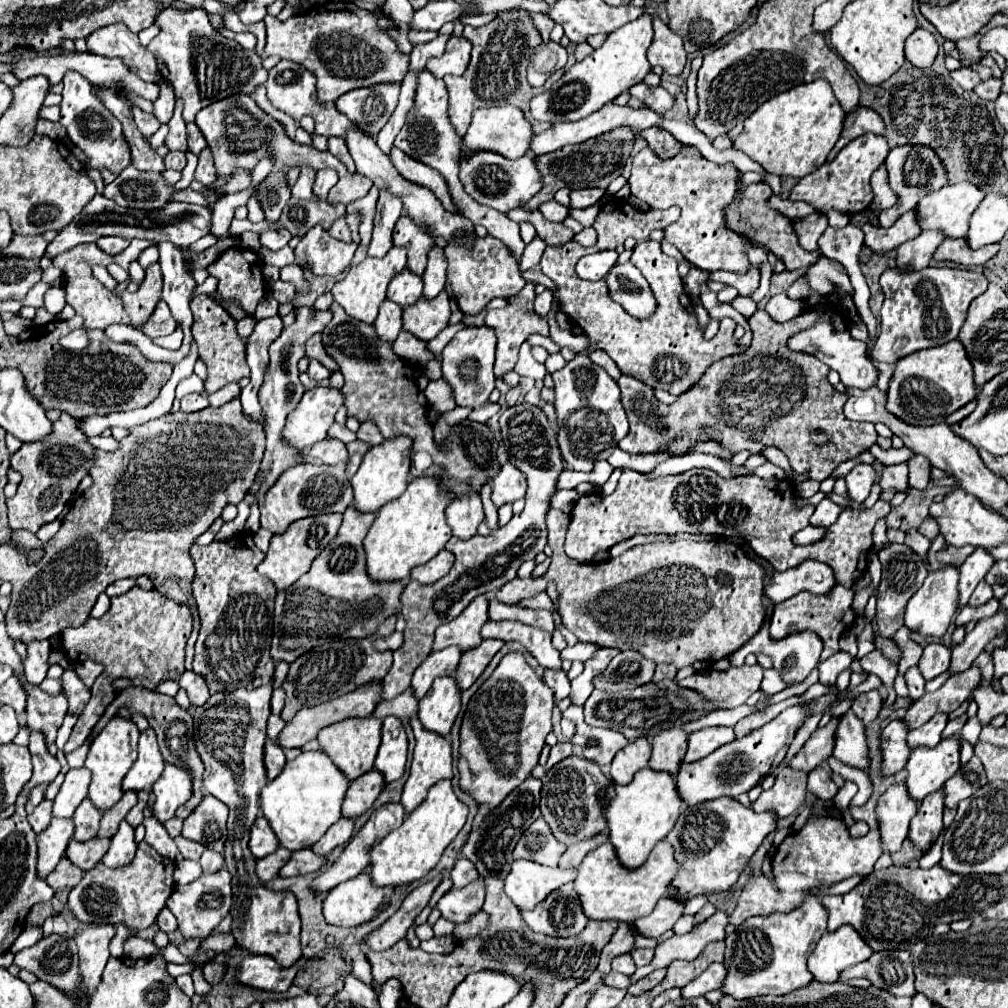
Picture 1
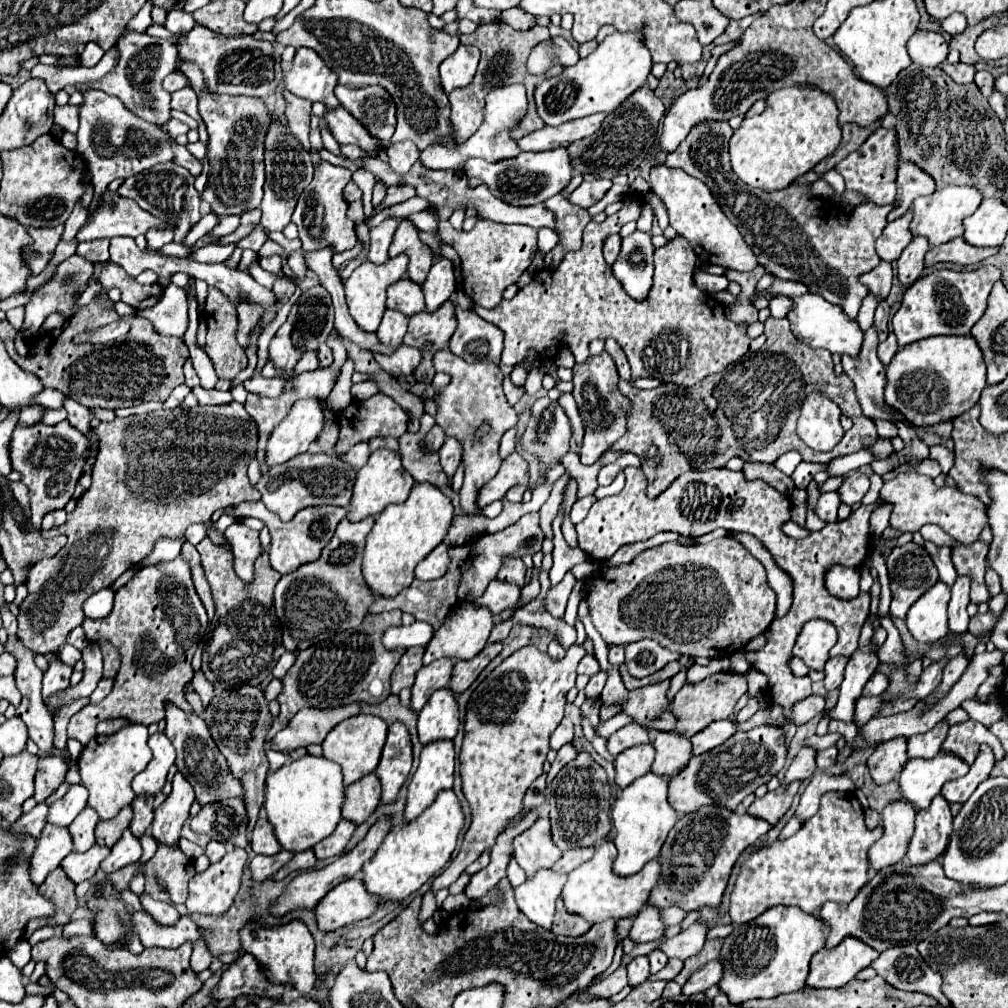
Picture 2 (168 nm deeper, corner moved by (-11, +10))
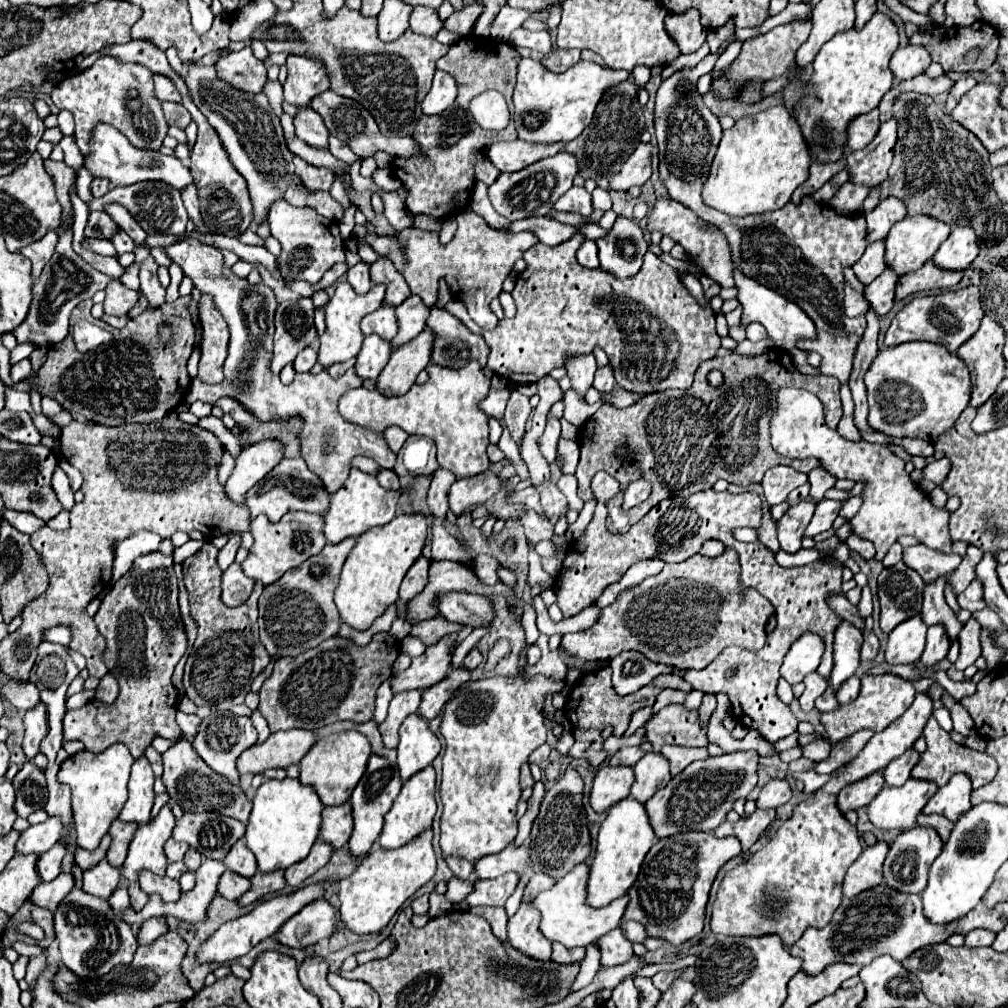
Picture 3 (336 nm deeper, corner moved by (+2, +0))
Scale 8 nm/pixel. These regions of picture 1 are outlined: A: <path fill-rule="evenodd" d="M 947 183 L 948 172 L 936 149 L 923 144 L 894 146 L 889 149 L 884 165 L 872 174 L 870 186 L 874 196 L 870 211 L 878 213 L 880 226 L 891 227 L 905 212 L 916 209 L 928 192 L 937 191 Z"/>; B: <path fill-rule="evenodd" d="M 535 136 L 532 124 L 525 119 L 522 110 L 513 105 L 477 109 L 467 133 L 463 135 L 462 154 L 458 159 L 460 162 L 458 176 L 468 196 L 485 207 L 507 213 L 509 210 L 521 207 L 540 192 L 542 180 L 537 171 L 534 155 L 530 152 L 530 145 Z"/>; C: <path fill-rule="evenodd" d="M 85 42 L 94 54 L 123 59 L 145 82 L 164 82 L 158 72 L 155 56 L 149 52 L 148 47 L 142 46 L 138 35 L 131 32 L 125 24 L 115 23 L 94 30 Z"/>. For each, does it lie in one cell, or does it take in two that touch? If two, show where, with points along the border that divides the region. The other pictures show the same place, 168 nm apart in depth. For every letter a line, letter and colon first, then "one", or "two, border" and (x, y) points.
A: two, border (884, 165), (888, 184), (897, 194), (897, 200), (892, 206), (877, 212)
B: two, border (529, 152), (515, 158), (500, 155), (488, 148), (462, 153)
C: one

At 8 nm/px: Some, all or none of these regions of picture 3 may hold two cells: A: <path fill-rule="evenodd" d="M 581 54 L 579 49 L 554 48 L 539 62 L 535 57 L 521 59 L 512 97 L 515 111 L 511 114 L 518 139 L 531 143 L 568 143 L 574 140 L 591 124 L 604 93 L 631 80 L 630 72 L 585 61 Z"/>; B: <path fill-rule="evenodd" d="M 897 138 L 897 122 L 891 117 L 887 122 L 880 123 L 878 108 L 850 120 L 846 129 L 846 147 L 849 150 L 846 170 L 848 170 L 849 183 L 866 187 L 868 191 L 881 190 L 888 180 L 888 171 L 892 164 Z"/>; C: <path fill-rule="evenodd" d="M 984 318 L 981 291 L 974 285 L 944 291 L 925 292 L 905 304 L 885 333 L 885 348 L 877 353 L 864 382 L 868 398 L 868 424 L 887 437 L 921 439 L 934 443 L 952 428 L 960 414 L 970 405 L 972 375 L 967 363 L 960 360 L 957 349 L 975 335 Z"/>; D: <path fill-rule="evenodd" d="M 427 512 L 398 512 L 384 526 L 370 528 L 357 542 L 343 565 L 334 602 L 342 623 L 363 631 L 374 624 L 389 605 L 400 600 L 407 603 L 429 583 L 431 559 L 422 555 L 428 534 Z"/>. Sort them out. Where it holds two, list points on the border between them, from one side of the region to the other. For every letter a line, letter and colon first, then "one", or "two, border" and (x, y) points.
A: two, border (581, 59), (566, 70), (559, 72), (549, 70), (543, 64), (543, 60)
B: two, border (880, 123), (874, 137), (864, 147), (849, 151)
C: two, border (885, 347), (896, 346), (899, 343), (911, 340), (926, 340), (939, 343), (955, 354)
D: two, border (421, 555), (402, 577), (398, 590), (399, 599)

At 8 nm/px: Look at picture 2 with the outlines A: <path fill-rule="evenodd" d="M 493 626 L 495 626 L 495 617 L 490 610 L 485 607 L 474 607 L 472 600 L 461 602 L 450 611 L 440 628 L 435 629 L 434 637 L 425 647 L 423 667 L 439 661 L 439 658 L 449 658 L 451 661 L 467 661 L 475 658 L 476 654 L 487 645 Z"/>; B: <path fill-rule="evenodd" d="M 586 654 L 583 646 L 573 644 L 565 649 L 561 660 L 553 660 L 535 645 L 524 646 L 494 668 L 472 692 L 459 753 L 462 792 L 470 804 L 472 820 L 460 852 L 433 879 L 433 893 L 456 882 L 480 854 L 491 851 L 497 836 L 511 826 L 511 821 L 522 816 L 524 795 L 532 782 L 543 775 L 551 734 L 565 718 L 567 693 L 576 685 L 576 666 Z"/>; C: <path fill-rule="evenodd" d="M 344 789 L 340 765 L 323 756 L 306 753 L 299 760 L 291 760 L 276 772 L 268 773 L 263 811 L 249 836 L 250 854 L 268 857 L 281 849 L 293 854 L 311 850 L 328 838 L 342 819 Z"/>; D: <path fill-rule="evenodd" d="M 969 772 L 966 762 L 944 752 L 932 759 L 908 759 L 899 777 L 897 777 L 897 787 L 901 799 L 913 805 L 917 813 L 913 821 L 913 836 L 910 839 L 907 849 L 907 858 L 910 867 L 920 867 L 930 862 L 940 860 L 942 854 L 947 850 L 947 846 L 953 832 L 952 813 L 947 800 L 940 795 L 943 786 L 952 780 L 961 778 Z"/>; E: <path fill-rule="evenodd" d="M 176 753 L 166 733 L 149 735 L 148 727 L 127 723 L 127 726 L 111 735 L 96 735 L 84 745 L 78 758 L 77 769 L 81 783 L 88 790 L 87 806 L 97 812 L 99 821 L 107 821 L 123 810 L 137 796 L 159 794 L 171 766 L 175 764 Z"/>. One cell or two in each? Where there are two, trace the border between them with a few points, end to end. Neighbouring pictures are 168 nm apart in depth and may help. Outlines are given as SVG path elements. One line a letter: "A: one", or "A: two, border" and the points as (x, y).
A: one
B: one
C: two, border (263, 810), (275, 840), (281, 848)
D: two, border (939, 795), (936, 795), (925, 809), (917, 811)
E: two, border (149, 735), (147, 745), (152, 756), (147, 766), (131, 780), (130, 787), (135, 796)

